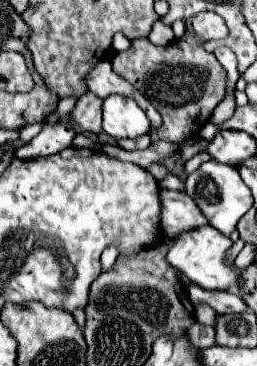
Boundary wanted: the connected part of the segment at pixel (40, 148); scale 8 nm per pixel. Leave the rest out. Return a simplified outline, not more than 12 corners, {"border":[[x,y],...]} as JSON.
{"border":[[66,121],[44,123],[16,157],[36,159],[70,147],[76,131]]}

